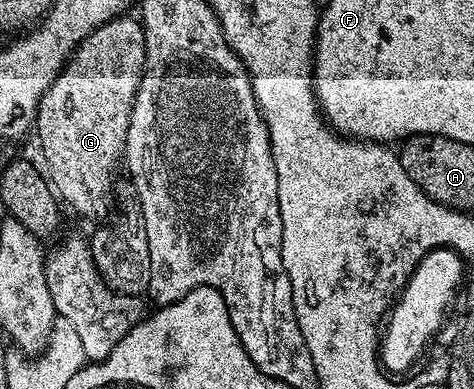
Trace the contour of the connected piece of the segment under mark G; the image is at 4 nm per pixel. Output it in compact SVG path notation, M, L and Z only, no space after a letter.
M133 16L113 18L88 34L66 62L61 75L53 81L51 88L47 88L37 109L35 138L37 134L41 154L45 157L47 177L58 199L85 218L101 218L109 210L113 177L117 174L117 166L119 170L123 162L135 92L139 92L145 67L145 30L136 17L129 17Z

